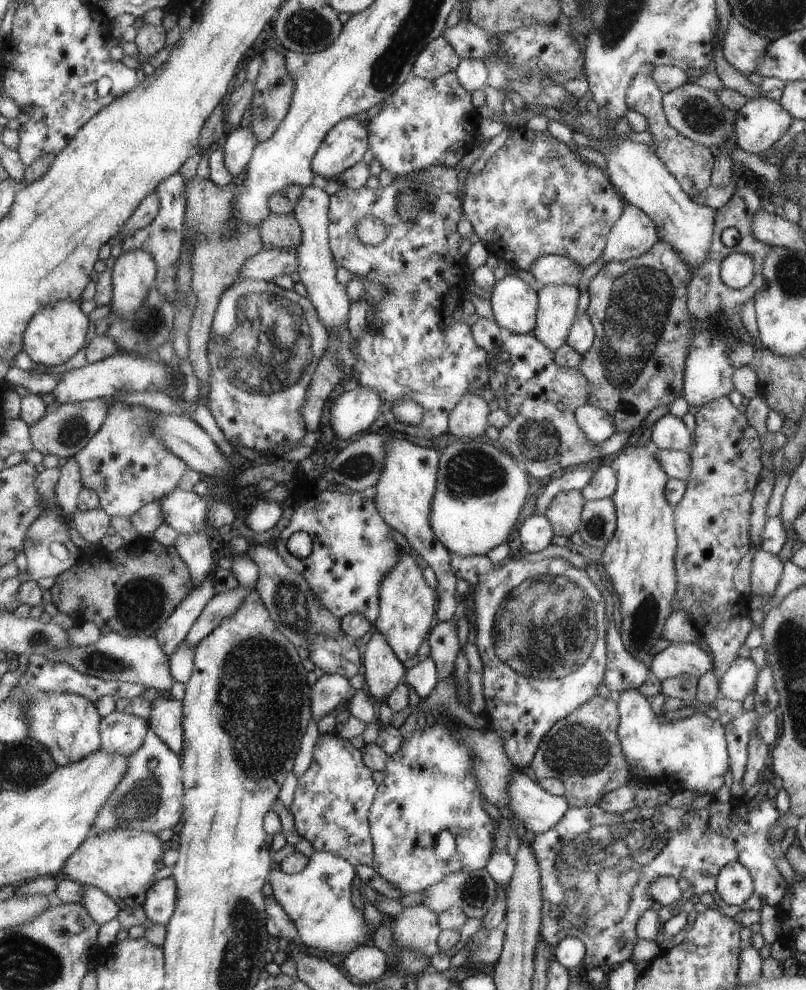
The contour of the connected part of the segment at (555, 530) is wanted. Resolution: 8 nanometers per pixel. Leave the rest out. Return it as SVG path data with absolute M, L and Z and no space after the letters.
M580 490L558 492L543 514L552 526L552 534L570 537L577 531L586 501Z

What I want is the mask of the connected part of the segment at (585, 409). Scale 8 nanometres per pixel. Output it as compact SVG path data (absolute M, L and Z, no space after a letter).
M585 404L577 408L574 415L579 428L586 433L587 440L596 445L616 432L613 417L605 409Z

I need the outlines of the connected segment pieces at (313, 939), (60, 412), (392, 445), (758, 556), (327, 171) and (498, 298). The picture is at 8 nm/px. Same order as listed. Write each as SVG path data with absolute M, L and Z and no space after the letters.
M313 851L307 857L306 865L295 874L271 869L268 876L272 896L294 921L298 931L297 942L311 949L322 950L328 957L339 957L340 960L355 947L372 944L375 929L363 922L362 912L357 912L351 904L350 884L354 866L343 857L321 851Z
M103 397L92 401L62 404L54 413L46 414L41 420L30 425L35 449L40 450L44 455L54 454L61 462L75 457L101 430L111 405L105 404Z
M391 439L384 448L383 468L375 481L372 498L382 519L391 529L397 530L410 548L426 560L438 580L438 619L444 623L455 614L455 591L458 577L450 567L450 553L430 527L430 504L436 490L438 458L440 452L427 447L413 446L405 440Z
M759 550L751 556L750 592L757 596L773 594L780 576L782 562L773 553Z
M351 117L339 120L326 132L317 152L310 160L315 175L326 179L339 174L362 160L369 148L369 133L363 123Z
M506 273L490 291L494 322L515 335L524 335L534 330L538 296L535 296L527 283Z

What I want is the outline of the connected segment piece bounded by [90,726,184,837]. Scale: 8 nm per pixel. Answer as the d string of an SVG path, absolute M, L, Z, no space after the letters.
M150 726L142 746L128 756L127 764L126 775L101 809L94 827L91 827L91 837L117 828L157 834L159 831L173 828L182 818L184 786L181 760Z

